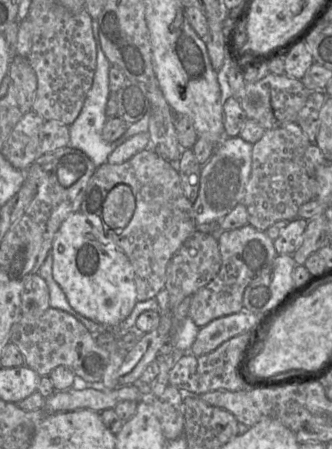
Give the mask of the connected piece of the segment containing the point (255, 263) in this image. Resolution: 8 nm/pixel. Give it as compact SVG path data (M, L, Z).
M249 223L239 229L219 230L216 235L221 255L221 268L215 278L190 297L188 316L199 327L212 320L241 311L243 295L251 281L277 257L278 253L266 232Z

